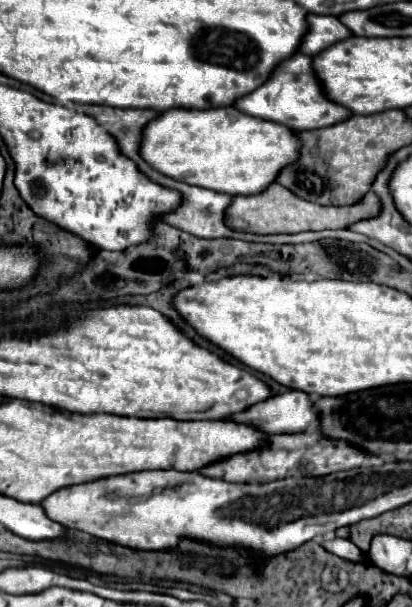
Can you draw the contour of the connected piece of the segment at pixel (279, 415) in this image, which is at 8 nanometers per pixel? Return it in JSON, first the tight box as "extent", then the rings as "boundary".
{"extent":[229,390,319,434],"boundary":[[[291,390],[279,396],[271,396],[265,402],[251,406],[245,412],[231,416],[229,420],[249,424],[265,434],[297,434],[305,432],[311,424],[317,424],[319,414],[309,394]]]}

